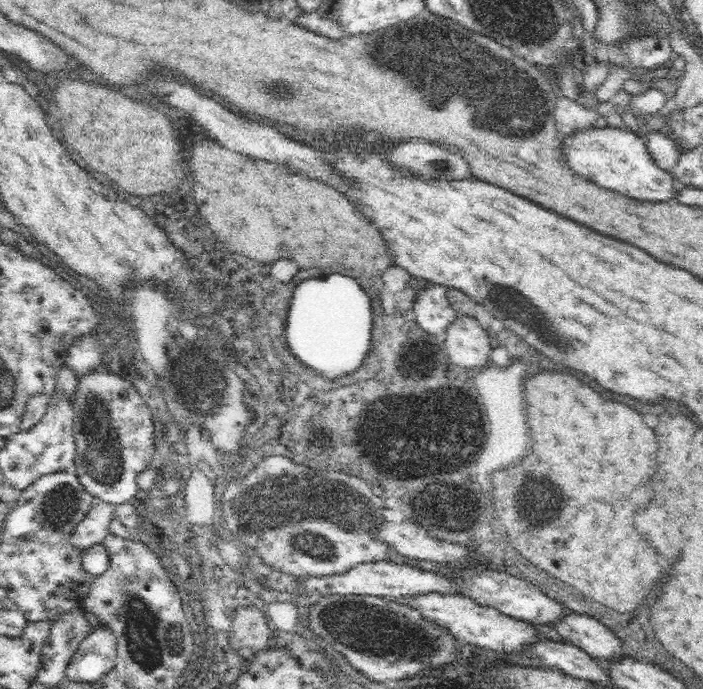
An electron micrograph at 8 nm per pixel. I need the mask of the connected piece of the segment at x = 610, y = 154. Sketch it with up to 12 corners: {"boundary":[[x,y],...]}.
{"boundary":[[627,128],[565,137],[574,170],[642,202],[678,198]]}

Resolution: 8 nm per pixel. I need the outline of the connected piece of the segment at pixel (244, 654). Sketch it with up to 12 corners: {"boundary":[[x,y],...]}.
{"boundary":[[240,608],[226,632],[242,660],[270,650],[263,611]]}

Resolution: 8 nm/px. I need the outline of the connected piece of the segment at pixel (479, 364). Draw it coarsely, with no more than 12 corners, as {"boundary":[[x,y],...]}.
{"boundary":[[459,316],[444,338],[462,368],[493,365],[488,331]]}

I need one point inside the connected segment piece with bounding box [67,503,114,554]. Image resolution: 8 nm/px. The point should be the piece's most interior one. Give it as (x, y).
(92, 528)

